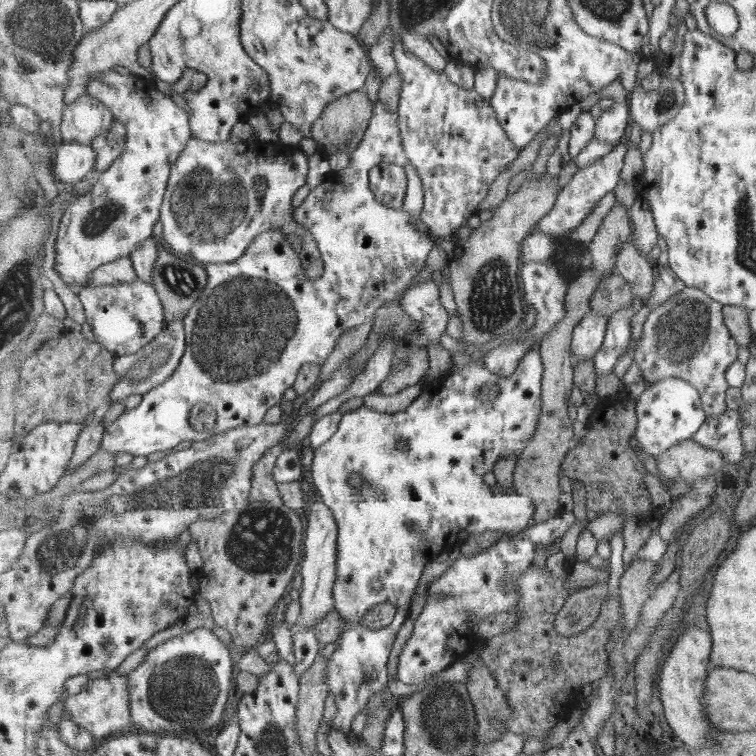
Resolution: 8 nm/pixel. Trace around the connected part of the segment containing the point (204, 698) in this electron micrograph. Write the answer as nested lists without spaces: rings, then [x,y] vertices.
[[[207,628],[161,643],[128,674],[134,728],[139,732],[187,736],[197,729],[221,728],[229,694],[236,689],[236,673],[231,650]]]

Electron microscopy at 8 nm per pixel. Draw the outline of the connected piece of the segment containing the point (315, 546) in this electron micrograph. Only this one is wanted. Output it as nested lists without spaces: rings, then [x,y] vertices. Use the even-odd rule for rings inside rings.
[[[319,493],[310,495],[306,507],[309,517],[307,518],[307,537],[304,540],[305,556],[300,571],[303,583],[299,598],[302,604],[302,616],[297,626],[314,630],[315,626],[327,616],[327,613],[335,609],[333,587],[336,581],[340,527],[337,525],[333,510],[323,502]]]

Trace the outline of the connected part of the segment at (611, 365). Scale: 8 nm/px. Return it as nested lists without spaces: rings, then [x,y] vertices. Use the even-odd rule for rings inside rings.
[[[634,303],[630,308],[618,310],[610,315],[604,343],[593,360],[596,376],[614,372],[620,357],[629,352],[627,350],[629,350],[629,342],[631,342],[631,320],[638,307],[639,305]]]

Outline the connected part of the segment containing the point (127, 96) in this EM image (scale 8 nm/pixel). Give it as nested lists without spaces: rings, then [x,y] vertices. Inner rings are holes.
[[[109,70],[93,76],[85,94],[104,102],[126,126],[128,136],[123,155],[106,171],[101,172],[99,180],[94,183],[90,192],[70,202],[58,226],[54,269],[70,287],[77,289],[90,284],[92,272],[97,267],[121,257],[130,257],[146,240],[153,237],[153,228],[161,218],[164,196],[168,192],[172,166],[193,138],[190,114],[179,104],[175,104],[171,97],[161,96],[150,79],[141,79],[133,73],[123,76],[115,70]]]

